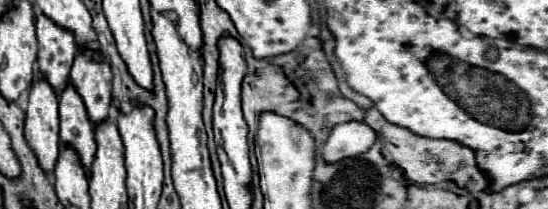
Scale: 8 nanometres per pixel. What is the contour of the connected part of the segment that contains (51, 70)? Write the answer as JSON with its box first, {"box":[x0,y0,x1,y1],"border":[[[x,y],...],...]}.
{"box":[36,16,76,94],"border":[[[46,16],[36,18],[38,32],[38,68],[42,78],[60,94],[68,86],[68,76],[72,68],[72,60],[76,56],[74,36],[56,26]]]}

